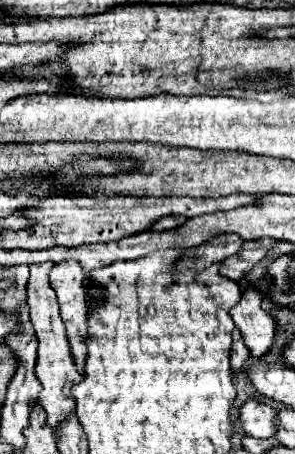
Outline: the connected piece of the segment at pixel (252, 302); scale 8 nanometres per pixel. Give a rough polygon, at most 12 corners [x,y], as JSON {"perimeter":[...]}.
{"perimeter":[[249,283],[231,317],[253,357],[271,349],[275,321]]}

